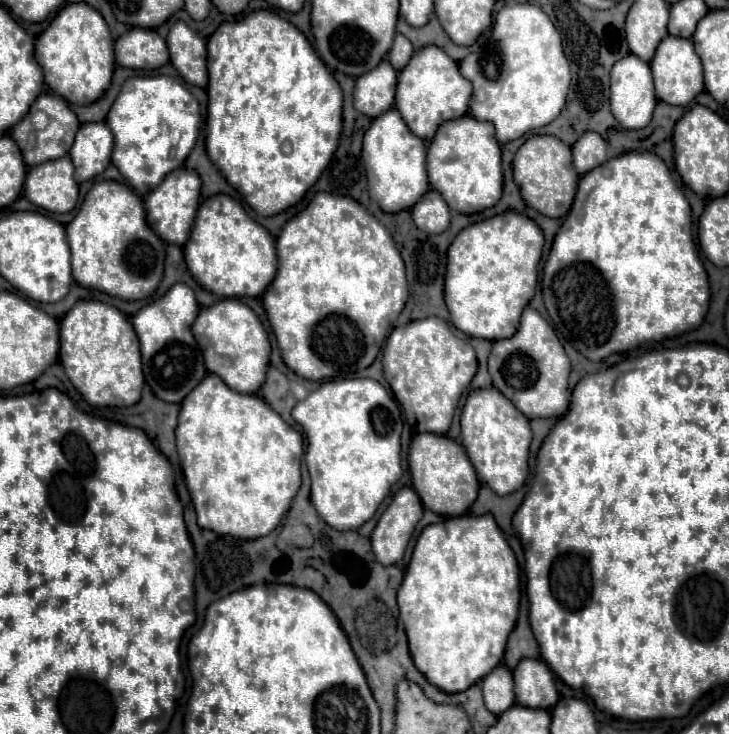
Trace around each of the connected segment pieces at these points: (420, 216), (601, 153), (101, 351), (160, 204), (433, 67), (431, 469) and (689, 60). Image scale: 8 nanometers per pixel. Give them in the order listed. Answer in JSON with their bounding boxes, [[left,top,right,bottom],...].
[[411,190,451,234],[573,132,607,176],[61,300,143,408],[145,168,201,246],[395,46,471,140],[409,434,479,516],[651,36,703,106]]

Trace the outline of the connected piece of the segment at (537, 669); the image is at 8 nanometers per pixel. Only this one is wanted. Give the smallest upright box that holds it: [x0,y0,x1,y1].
[513,658,559,710]

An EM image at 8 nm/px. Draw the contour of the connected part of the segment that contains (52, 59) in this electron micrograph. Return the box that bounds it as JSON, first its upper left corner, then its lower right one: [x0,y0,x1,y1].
[35,2,115,104]

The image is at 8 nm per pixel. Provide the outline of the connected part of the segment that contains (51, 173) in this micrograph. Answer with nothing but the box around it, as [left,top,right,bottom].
[25,156,79,213]

